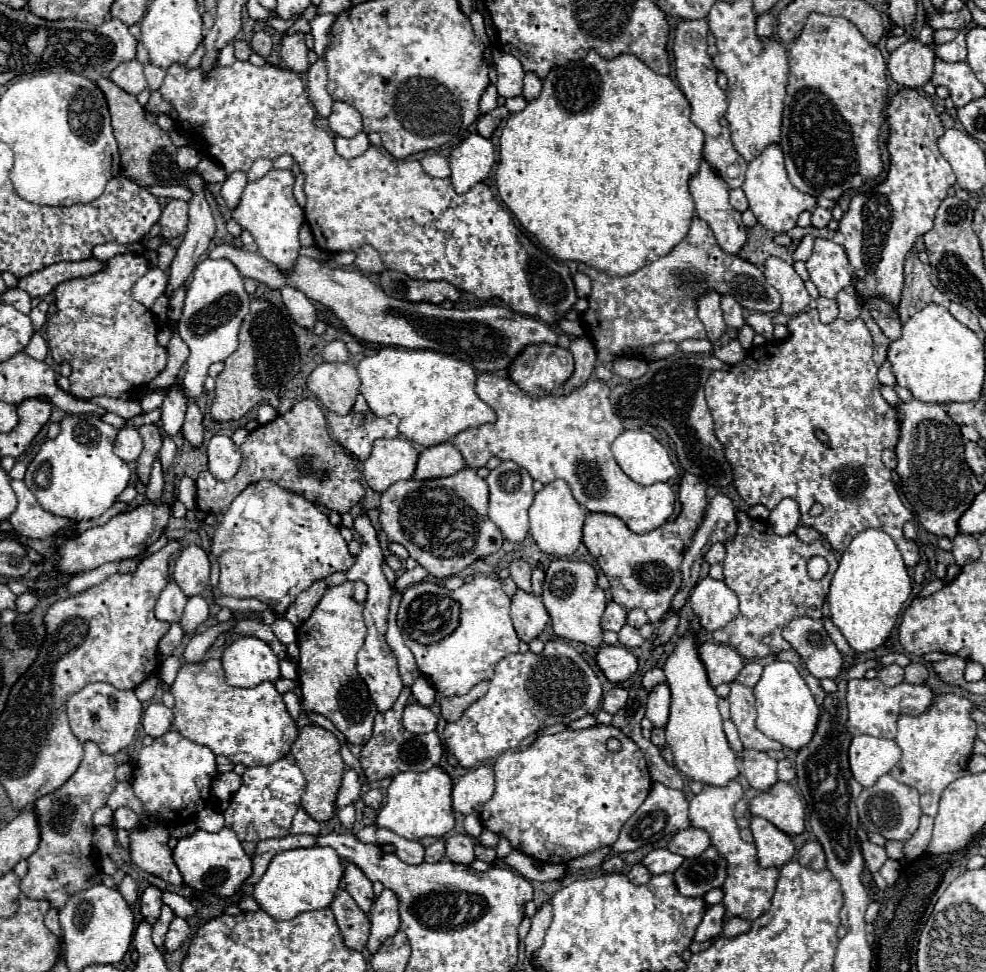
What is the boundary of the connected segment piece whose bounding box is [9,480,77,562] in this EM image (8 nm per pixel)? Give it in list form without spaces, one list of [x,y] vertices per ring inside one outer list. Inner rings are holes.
[[[11,480],[11,488],[17,494],[19,506],[17,510],[11,514],[9,522],[11,526],[25,538],[29,540],[53,540],[53,546],[49,548],[49,558],[51,560],[59,560],[59,546],[67,540],[77,536],[77,528],[75,528],[75,520],[63,518],[63,516],[55,516],[47,510],[43,510],[39,506],[39,502],[35,500],[33,492],[25,486],[23,480]],[[61,530],[67,530],[67,534],[59,534]]]

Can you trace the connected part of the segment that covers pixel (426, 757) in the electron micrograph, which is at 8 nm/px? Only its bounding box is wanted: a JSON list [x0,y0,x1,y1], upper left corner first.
[361,686,443,782]

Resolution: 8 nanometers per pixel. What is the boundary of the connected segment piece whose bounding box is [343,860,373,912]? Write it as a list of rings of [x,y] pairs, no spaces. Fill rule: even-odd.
[[[343,862],[345,864],[345,890],[353,896],[357,906],[363,912],[369,912],[373,904],[373,888],[371,880],[353,864],[353,862]]]

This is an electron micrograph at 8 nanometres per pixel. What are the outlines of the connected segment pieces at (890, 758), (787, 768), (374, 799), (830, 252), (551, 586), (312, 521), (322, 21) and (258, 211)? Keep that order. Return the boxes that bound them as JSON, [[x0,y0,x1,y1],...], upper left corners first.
[[849,734,901,786],[777,758,795,782],[363,790,383,810],[805,238,853,298],[541,560,607,648],[211,480,355,612],[311,14,335,58],[231,168,305,270]]

